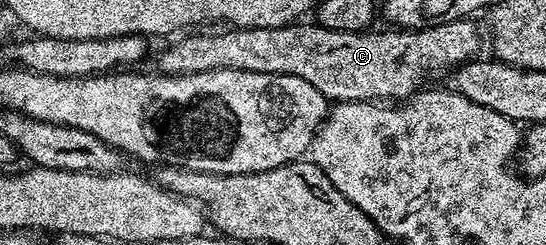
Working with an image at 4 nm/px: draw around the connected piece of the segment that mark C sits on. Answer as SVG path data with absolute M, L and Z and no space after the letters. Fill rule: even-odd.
M468 17L451 18L451 19L445 19L443 21L436 21L433 22L431 25L425 25L415 29L388 29L392 31L374 31L375 29L367 29L367 30L356 31L356 32L344 32L342 29L324 28L320 26L316 21L310 21L310 23L304 23L305 21L293 21L291 23L285 23L284 26L282 27L232 27L231 29L224 29L228 31L204 31L208 29L200 29L197 30L200 31L197 33L197 35L188 35L185 37L185 39L180 39L177 41L177 43L172 43L169 45L169 47L166 48L165 51L162 52L160 55L159 70L169 75L189 75L190 73L196 73L198 71L213 71L214 69L242 69L243 71L253 71L254 73L278 73L279 75L297 75L298 77L302 77L304 81L310 81L310 85L314 85L314 89L318 89L321 93L324 94L325 99L329 101L345 101L349 103L353 103L358 99L363 99L365 101L403 101L417 94L417 92L419 92L421 88L425 86L424 78L426 78L427 75L431 73L431 71L445 70L444 72L447 72L449 69L454 69L458 67L458 65L465 63L468 60L471 60L473 56L475 56L477 52L479 52L476 50L478 50L480 47L480 31L478 28L475 27L474 24L471 23L471 21L472 19Z

